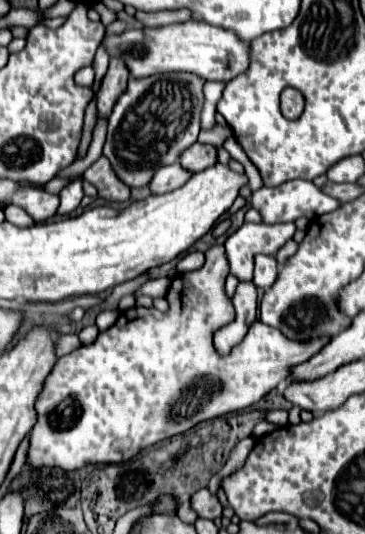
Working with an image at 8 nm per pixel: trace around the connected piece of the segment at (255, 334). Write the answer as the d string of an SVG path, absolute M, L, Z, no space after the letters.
M214 244L204 256L206 262L202 268L178 274L172 280L166 292L168 312L142 306L124 310L112 328L98 334L96 342L80 346L56 362L36 404L38 422L30 432L26 456L30 470L48 466L70 472L88 464L116 464L130 460L142 448L174 434L182 434L204 420L256 404L280 382L286 382L294 366L310 360L322 346L326 346L326 342L290 342L280 330L254 320L246 338L242 338L230 354L218 354L212 344L212 334L234 320L234 306L224 290L230 268L224 244Z

